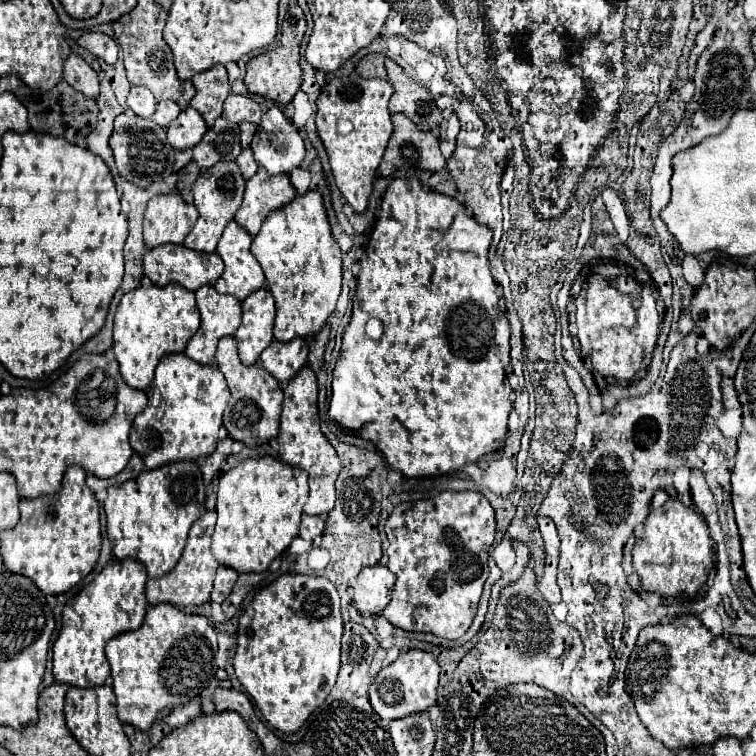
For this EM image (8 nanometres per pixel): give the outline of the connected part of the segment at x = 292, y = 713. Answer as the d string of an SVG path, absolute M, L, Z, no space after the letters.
M284 574L254 596L246 612L240 616L234 672L270 726L286 734L298 732L306 718L326 700L340 672L342 630L344 624L340 616L340 598L328 578Z

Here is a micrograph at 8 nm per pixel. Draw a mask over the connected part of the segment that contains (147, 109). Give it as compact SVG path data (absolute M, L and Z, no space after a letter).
M132 86L126 104L134 114L138 114L142 118L150 118L154 114L154 110L156 110L154 94L144 86Z

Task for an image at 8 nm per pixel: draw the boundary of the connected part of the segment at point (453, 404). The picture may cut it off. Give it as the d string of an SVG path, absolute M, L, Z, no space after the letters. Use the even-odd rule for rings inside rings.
M398 178L388 184L376 224L374 224L374 230L372 230L370 240L366 244L364 256L360 260L362 270L358 274L354 310L352 310L350 324L344 330L340 356L334 366L332 400L330 400L328 416L344 430L360 434L362 438L374 442L382 450L390 468L402 472L406 478L434 476L434 474L450 472L454 468L462 468L466 464L472 464L478 458L482 458L490 452L496 452L504 446L506 432L508 432L508 414L512 410L512 400L510 400L512 388L506 384L506 370L504 370L510 364L510 342L508 342L510 324L498 306L496 282L490 274L490 262L488 262L490 242L492 242L492 232L486 226L478 224L458 200L454 200L446 194L434 192L434 190L426 190L418 178ZM370 318L382 320L384 332L382 332L380 340L372 340L366 336L364 326Z

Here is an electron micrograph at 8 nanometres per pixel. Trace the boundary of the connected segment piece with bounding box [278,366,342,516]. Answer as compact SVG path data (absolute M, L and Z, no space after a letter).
M304 366L290 382L284 384L284 402L282 402L282 420L280 420L280 434L278 434L278 446L280 446L280 460L298 466L308 472L310 482L310 496L304 506L304 512L310 516L324 516L334 508L334 482L340 474L340 460L334 450L334 446L324 438L320 430L318 420L318 386L314 372Z

